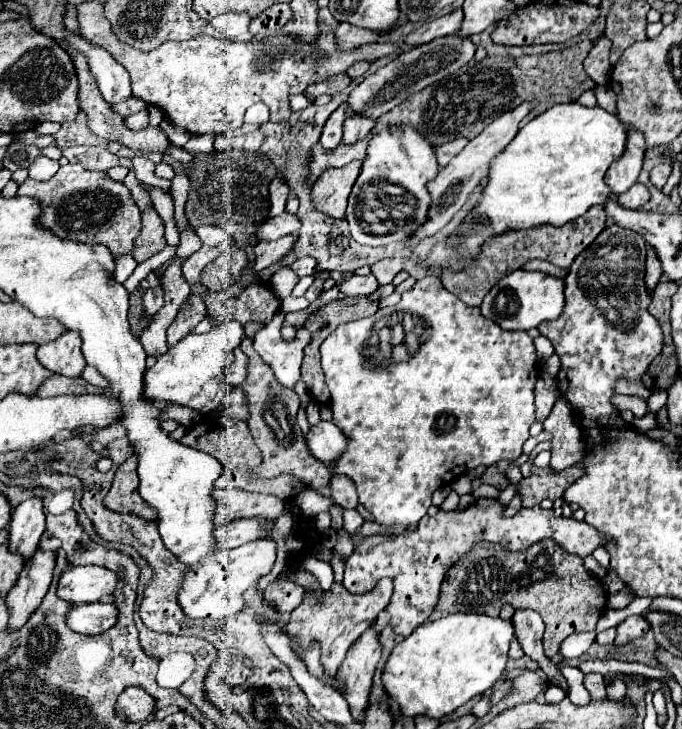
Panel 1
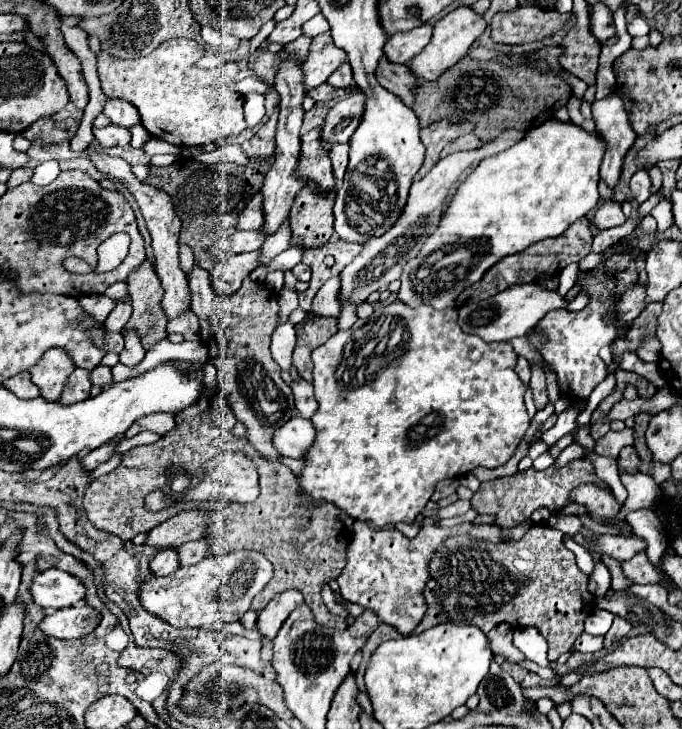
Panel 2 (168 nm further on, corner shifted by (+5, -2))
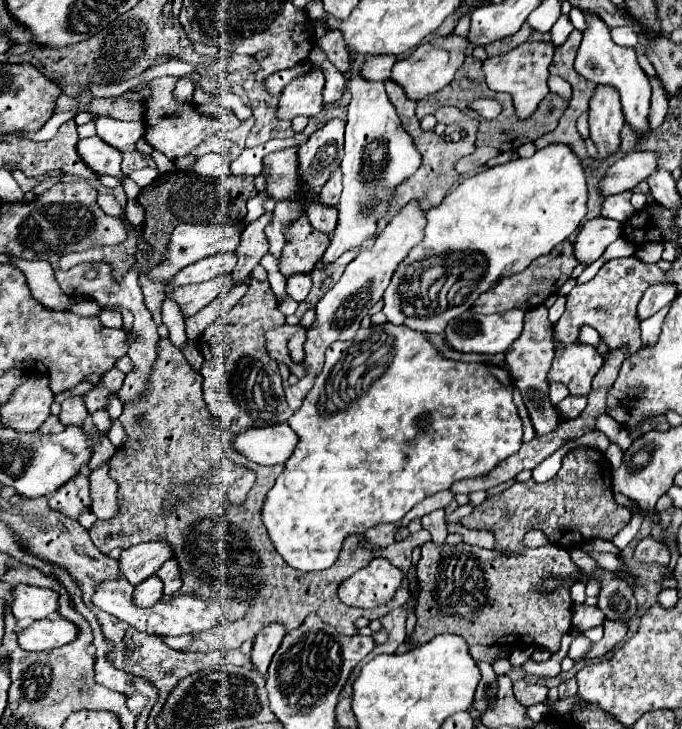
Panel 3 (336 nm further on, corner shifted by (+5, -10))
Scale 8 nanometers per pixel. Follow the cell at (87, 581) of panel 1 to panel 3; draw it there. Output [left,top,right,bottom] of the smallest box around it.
[12,585,58,619]

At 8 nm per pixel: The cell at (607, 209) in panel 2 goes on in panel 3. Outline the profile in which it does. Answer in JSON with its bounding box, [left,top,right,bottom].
[572,217,622,265]

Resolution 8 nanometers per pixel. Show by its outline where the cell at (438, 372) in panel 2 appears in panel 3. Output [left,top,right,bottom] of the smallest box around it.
[262,323,522,573]

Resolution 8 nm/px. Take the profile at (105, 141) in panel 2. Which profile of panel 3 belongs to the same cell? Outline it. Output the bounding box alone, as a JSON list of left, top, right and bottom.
[76,137,124,177]

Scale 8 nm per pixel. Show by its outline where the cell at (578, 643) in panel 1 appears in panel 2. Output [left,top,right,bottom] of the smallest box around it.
[584,609,614,635]

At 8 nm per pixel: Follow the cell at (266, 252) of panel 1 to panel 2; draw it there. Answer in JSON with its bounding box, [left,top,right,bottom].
[210,251,260,297]

